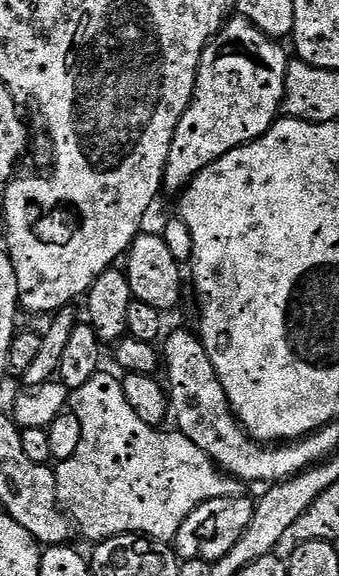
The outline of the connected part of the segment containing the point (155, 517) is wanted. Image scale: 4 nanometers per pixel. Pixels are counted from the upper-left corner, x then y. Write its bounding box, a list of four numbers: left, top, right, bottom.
[55,372,237,544]

